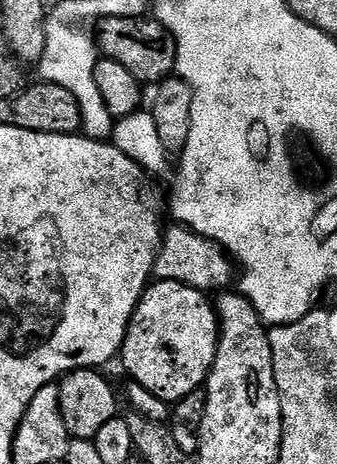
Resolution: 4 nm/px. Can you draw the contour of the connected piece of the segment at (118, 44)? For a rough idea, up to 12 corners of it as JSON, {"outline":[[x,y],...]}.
{"outline":[[152,16],[96,23],[97,49],[141,84],[177,68],[177,41]]}

